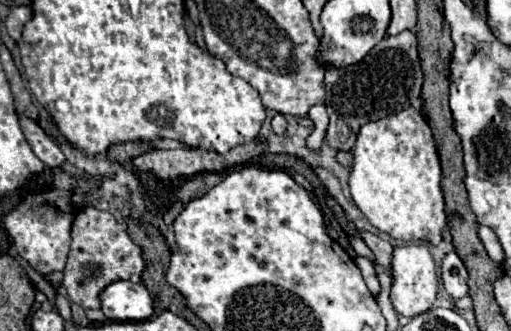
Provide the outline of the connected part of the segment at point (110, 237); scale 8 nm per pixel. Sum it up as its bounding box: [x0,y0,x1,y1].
[62,208,146,310]

